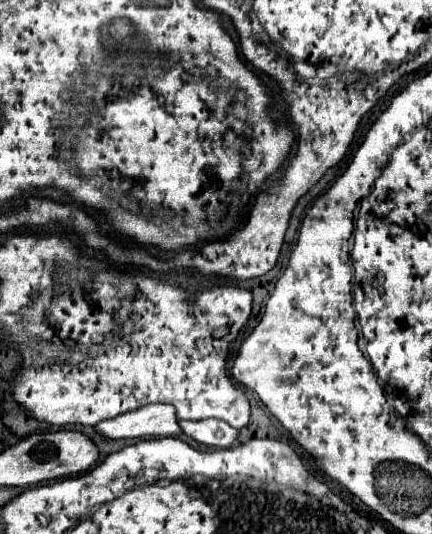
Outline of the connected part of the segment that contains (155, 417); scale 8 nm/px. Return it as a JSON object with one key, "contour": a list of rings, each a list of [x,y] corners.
{"contour":[[[150,404],[134,412],[126,412],[114,420],[96,424],[96,432],[104,438],[162,438],[180,436],[182,430],[170,404]]]}

